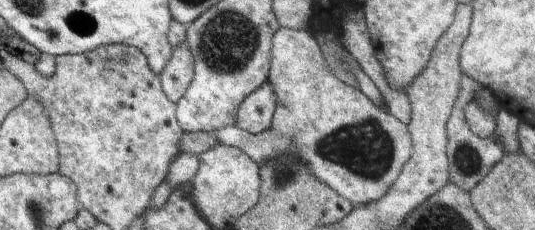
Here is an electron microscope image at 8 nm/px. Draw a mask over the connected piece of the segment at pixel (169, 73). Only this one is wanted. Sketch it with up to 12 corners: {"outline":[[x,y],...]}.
{"outline":[[188,41],[172,48],[160,74],[166,97],[178,103],[192,83]]}

